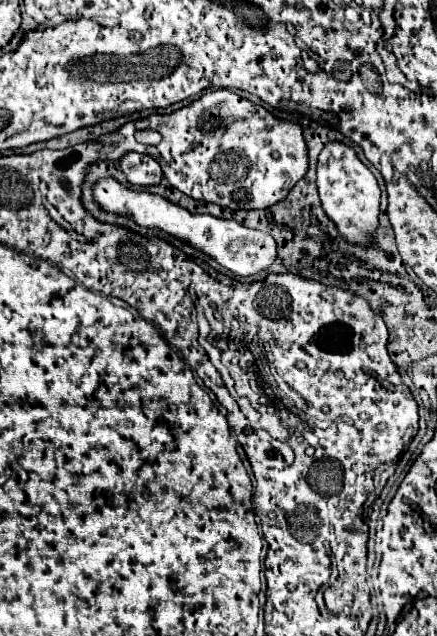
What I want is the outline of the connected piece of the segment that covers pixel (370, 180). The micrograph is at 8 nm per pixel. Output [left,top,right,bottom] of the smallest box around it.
[317,141,381,249]

